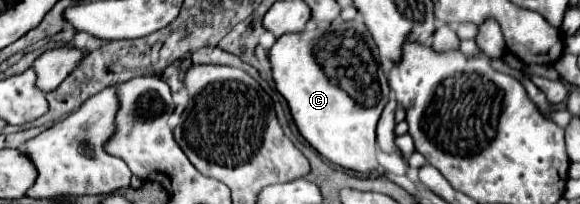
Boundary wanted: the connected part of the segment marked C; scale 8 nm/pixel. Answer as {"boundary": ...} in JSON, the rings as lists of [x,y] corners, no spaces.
{"boundary":[[[361,20],[319,24],[315,30],[283,34],[269,50],[275,88],[287,100],[301,136],[327,160],[355,172],[375,170],[375,128],[389,100],[379,50]]]}

